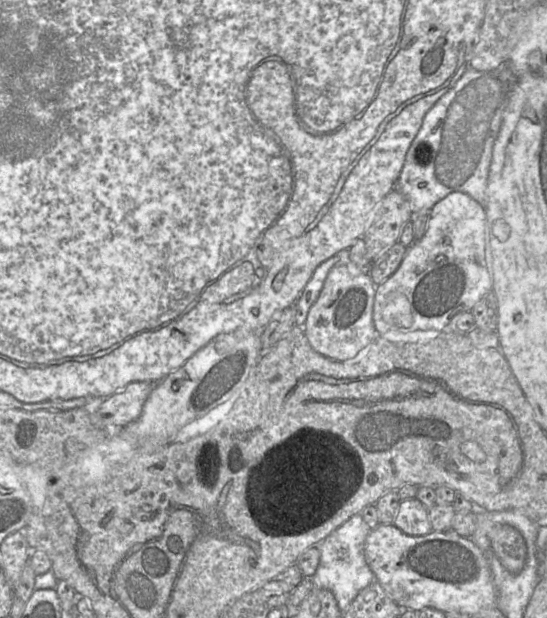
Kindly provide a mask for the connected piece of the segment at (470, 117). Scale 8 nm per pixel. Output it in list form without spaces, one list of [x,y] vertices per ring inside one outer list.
[[[507,64],[493,71],[476,71],[468,67],[455,85],[428,111],[406,152],[396,182],[396,189],[409,201],[413,214],[429,212],[437,202],[453,192],[463,192],[485,208],[493,146],[501,127],[503,111],[515,83],[516,78]]]

